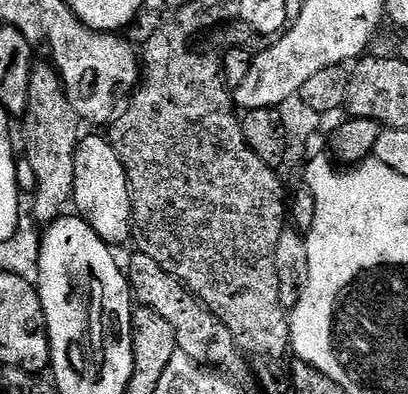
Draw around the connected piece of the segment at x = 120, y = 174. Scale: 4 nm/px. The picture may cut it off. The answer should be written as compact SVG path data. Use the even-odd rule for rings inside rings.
M85 136L76 148L74 191L72 201L75 212L83 217L91 229L110 247L117 247L133 236L132 192L128 176L114 151L112 142L100 137Z

